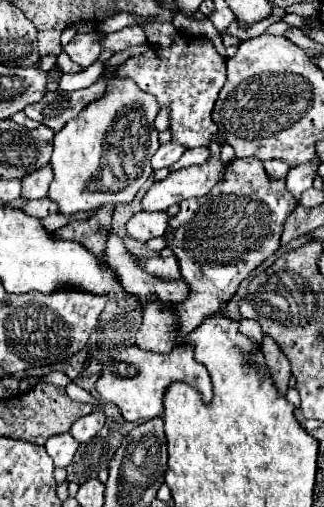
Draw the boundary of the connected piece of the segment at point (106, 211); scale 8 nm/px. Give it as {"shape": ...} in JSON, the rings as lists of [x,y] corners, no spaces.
{"shape":[[[102,205],[94,211],[90,219],[70,221],[68,225],[54,231],[54,237],[76,239],[90,251],[96,251],[96,255],[102,255],[106,247],[106,231],[110,231],[112,225],[112,215],[114,215],[114,205]]]}

